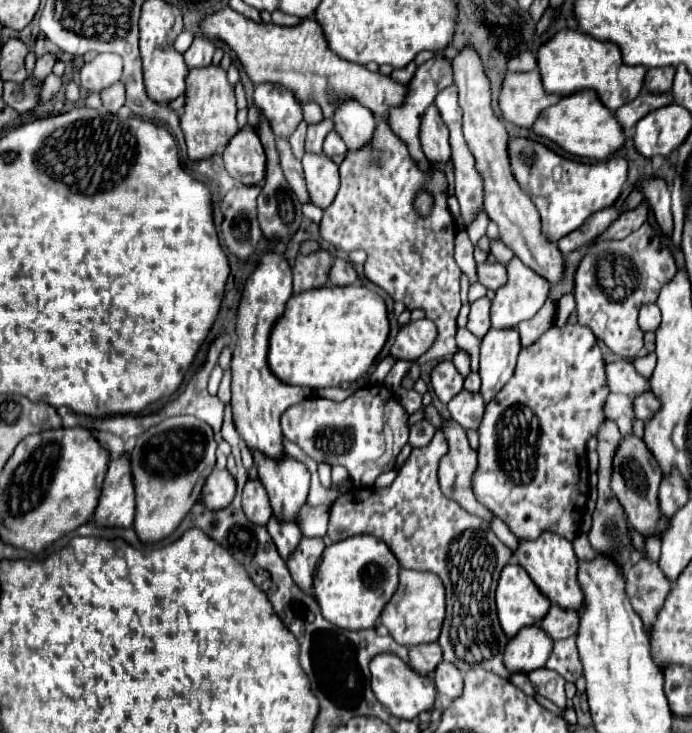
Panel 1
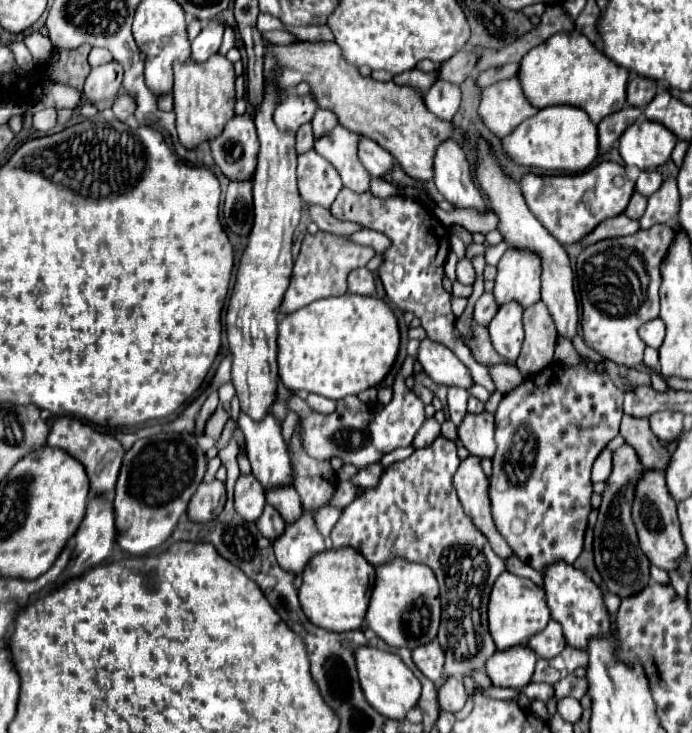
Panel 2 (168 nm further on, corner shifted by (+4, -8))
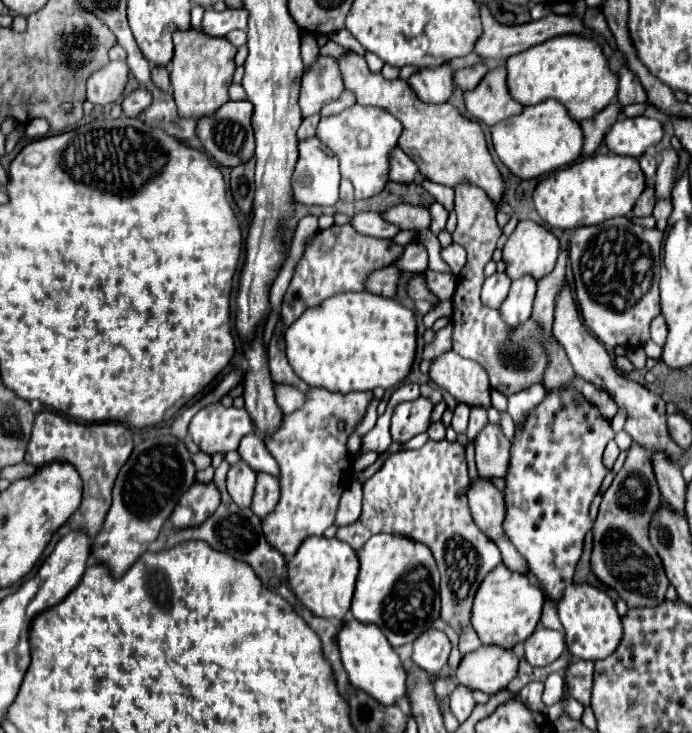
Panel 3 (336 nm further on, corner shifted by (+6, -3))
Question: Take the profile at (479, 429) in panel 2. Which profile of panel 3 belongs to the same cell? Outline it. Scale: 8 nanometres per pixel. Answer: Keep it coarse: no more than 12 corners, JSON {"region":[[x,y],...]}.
{"region":[[494,423],[474,439],[484,479],[504,477],[510,441]]}

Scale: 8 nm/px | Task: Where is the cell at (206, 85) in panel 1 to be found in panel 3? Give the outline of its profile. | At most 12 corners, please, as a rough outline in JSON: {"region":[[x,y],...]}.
{"region":[[174,35],[172,97],[184,119],[228,103],[236,47]]}

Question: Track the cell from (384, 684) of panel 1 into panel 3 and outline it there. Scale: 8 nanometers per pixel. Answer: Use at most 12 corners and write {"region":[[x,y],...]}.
{"region":[[376,625],[338,633],[348,679],[382,705],[408,695],[408,673]]}

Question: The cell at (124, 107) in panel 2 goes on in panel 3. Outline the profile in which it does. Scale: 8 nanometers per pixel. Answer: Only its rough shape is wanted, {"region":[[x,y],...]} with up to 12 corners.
{"region":[[144,87],[124,97],[122,113],[138,117],[152,95]]}

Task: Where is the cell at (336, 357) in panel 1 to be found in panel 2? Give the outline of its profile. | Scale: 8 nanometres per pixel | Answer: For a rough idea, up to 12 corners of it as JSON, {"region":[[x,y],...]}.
{"region":[[376,296],[312,302],[278,324],[286,388],[378,386],[400,350]]}

